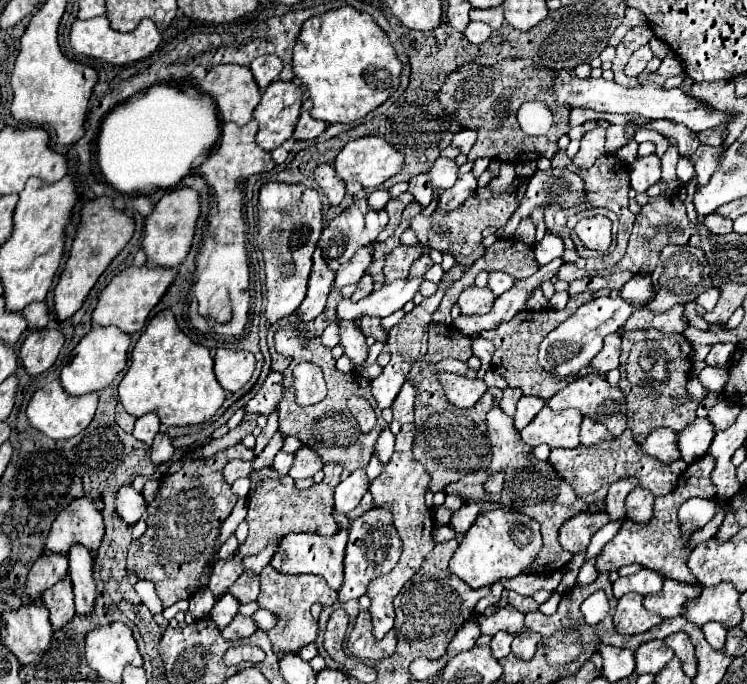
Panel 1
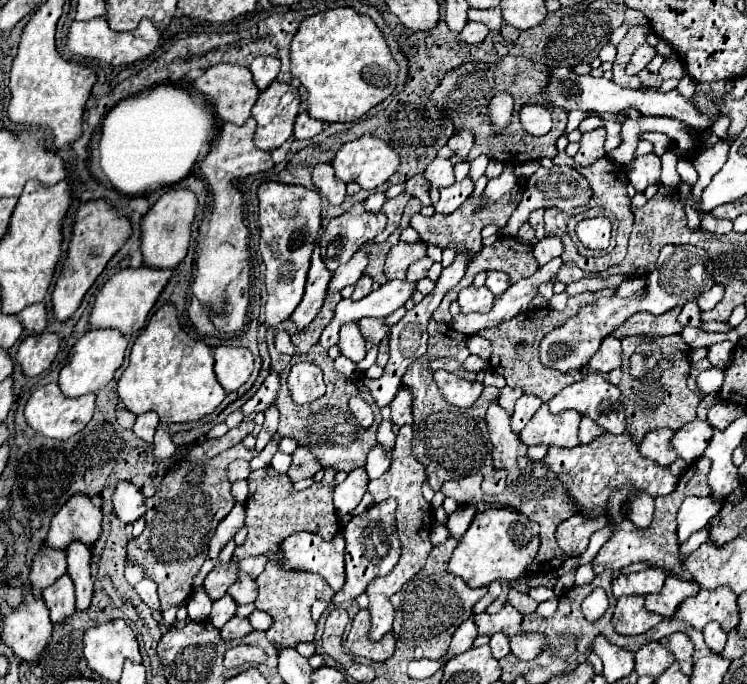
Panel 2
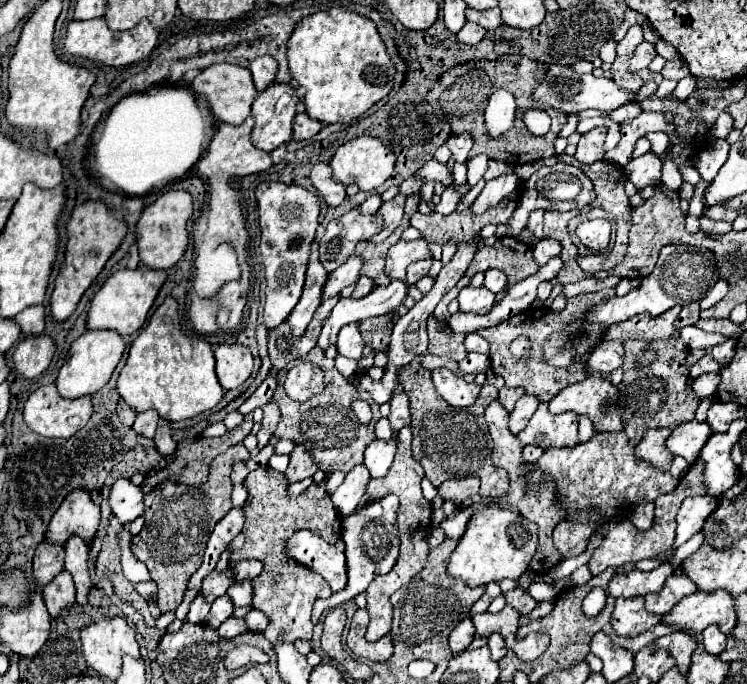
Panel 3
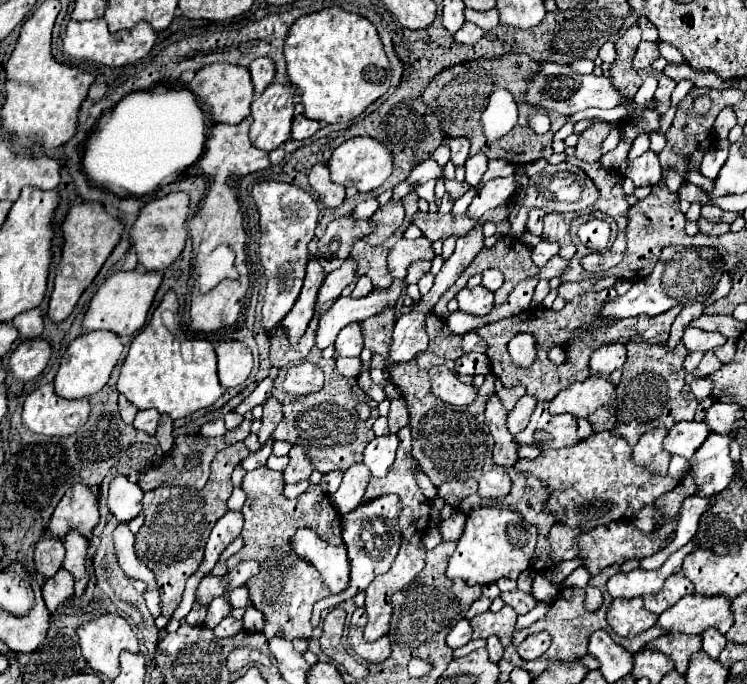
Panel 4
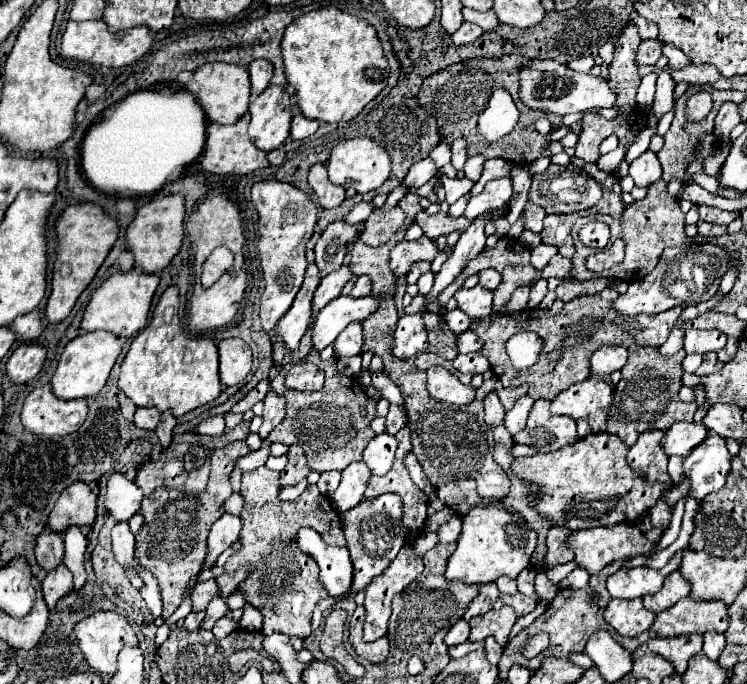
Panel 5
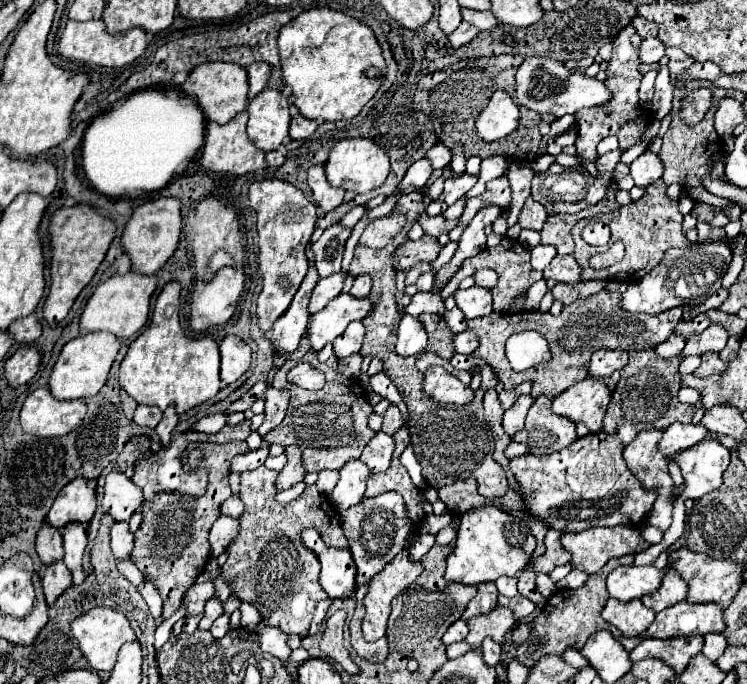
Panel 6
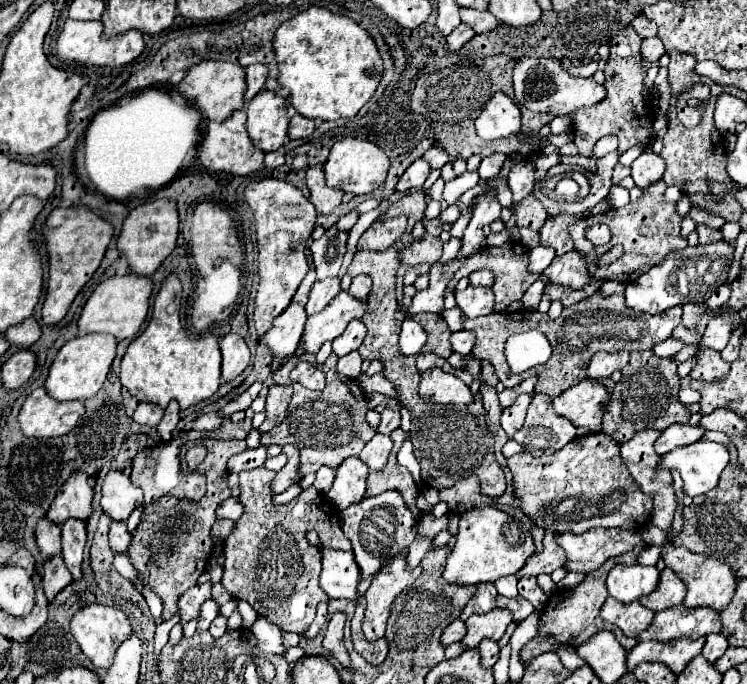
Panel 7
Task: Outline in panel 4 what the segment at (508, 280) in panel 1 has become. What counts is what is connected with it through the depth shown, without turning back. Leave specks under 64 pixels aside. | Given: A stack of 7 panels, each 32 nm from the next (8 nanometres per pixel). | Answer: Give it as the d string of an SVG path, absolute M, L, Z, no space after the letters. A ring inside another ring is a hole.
M488 270L488 272L482 272L484 280L482 280L482 286L496 292L502 284L504 284L504 276L500 270Z

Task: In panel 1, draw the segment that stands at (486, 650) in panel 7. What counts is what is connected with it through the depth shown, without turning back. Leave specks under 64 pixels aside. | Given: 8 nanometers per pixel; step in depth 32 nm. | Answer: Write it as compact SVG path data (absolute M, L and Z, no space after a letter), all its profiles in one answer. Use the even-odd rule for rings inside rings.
M498 632L498 634L494 634L494 638L492 638L492 642L490 642L490 646L492 646L492 656L494 658L504 658L504 656L508 656L510 654L510 644L512 644L512 640L514 640L514 636L510 634L510 632Z

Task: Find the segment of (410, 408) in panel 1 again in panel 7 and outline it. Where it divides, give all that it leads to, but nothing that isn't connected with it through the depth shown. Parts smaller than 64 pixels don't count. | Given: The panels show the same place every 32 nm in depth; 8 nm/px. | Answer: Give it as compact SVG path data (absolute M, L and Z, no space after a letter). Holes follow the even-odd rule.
M386 408L382 412L382 420L378 426L378 432L382 434L392 434L396 428L400 428L400 412L394 408Z

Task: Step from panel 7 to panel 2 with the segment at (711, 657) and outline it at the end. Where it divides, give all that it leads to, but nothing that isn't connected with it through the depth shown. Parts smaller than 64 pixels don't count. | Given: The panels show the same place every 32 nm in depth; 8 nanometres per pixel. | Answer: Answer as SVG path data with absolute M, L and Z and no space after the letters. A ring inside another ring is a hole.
M716 622L706 624L702 632L704 632L706 644L708 644L714 652L722 652L722 650L724 650L724 644L726 644L726 632L720 628L720 624L716 624Z

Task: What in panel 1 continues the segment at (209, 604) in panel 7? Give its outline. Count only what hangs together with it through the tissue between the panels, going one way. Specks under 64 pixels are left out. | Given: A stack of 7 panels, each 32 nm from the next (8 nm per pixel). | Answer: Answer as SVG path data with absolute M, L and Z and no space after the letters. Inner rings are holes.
M226 592L226 594L222 596L222 600L218 600L218 602L214 604L210 616L212 616L214 622L218 624L218 628L224 630L224 628L234 620L234 616L238 614L238 608L240 608L238 600Z

